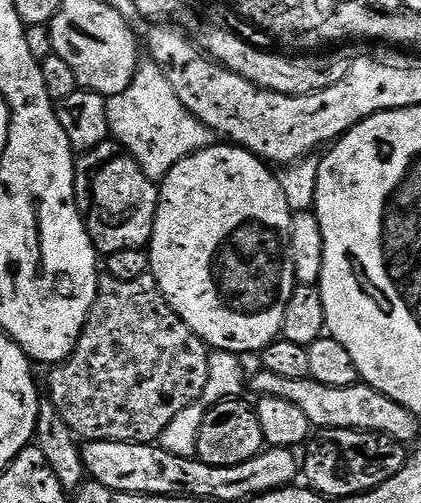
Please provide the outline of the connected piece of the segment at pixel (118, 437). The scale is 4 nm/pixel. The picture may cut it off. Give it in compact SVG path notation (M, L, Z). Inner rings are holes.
M103 273L98 280L98 295L88 312L88 320L80 332L76 348L65 362L59 362L51 369L54 371L50 374L48 400L56 408L56 412L60 412L64 424L68 424L70 431L79 439L86 442L131 442L149 446L157 443L162 437L164 428L168 428L168 424L172 424L172 420L176 420L176 416L180 416L180 412L184 412L184 408L188 408L188 404L196 401L200 392L204 392L204 384L208 384L210 355L211 351L202 338L196 336L196 332L192 332L192 328L188 328L188 324L184 324L182 317L168 304L168 300L162 295L162 289L158 287L158 282L154 279L153 274L140 276L140 280L116 280L111 274Z

